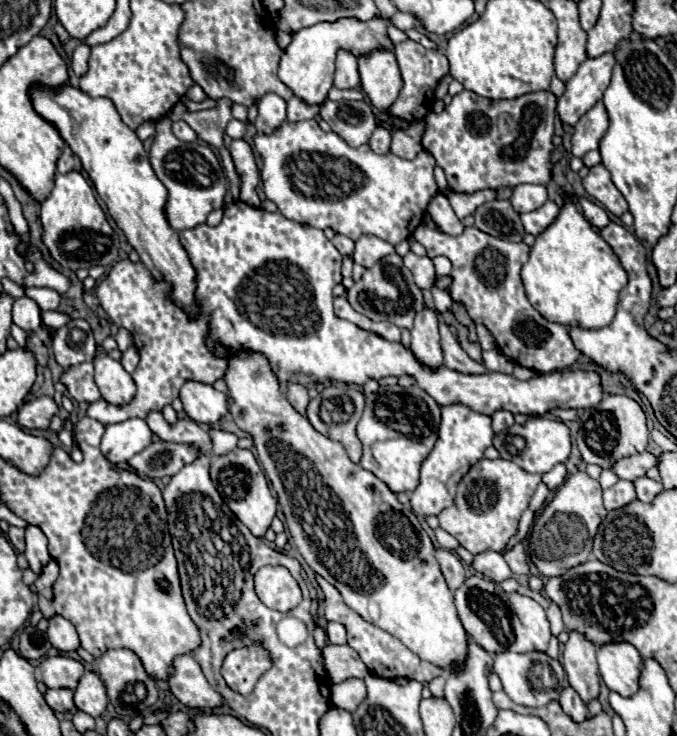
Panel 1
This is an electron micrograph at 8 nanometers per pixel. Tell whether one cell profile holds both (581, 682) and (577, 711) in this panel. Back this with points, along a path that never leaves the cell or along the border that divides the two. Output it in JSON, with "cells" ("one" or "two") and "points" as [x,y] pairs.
{"cells":"two","points":[[570,686],[580,695],[580,698],[584,701],[584,704],[588,705]]}

